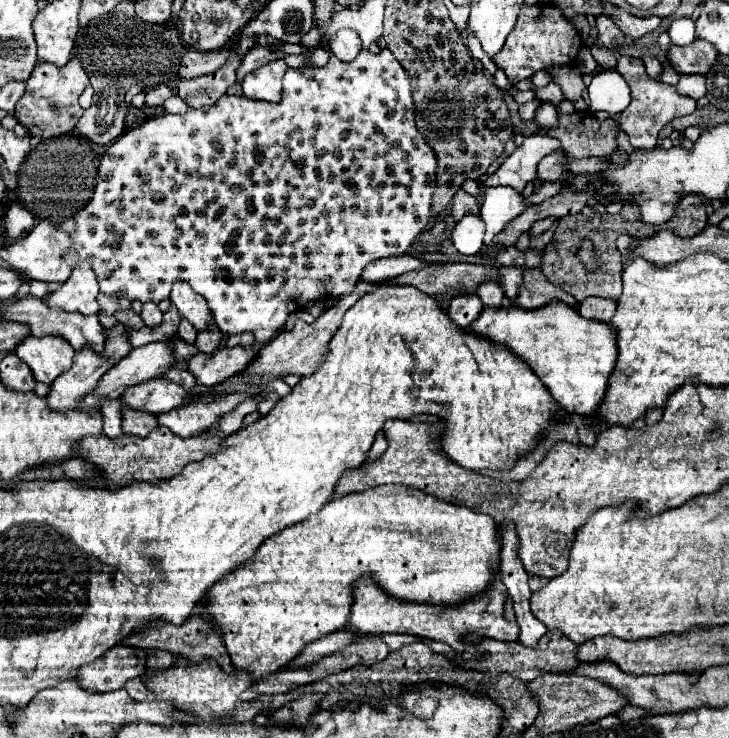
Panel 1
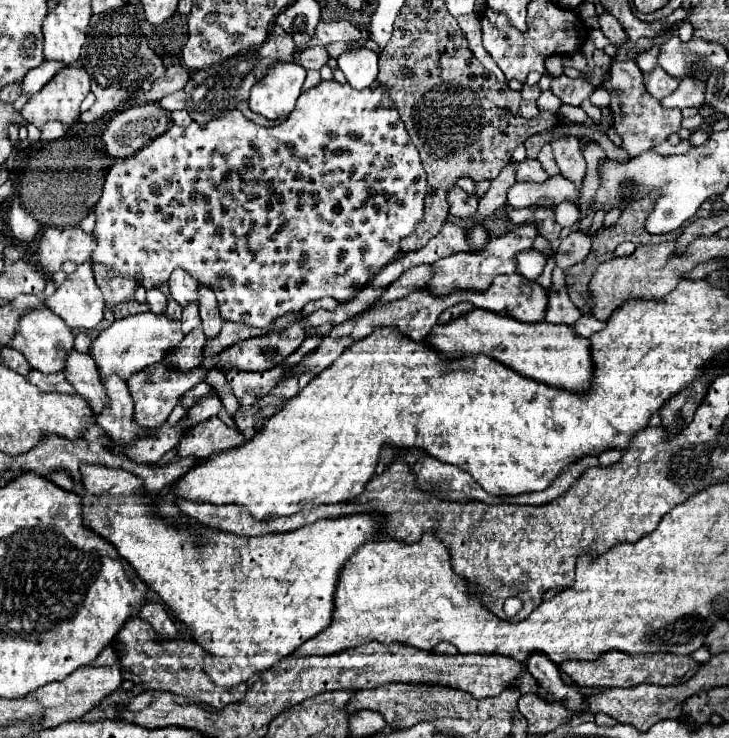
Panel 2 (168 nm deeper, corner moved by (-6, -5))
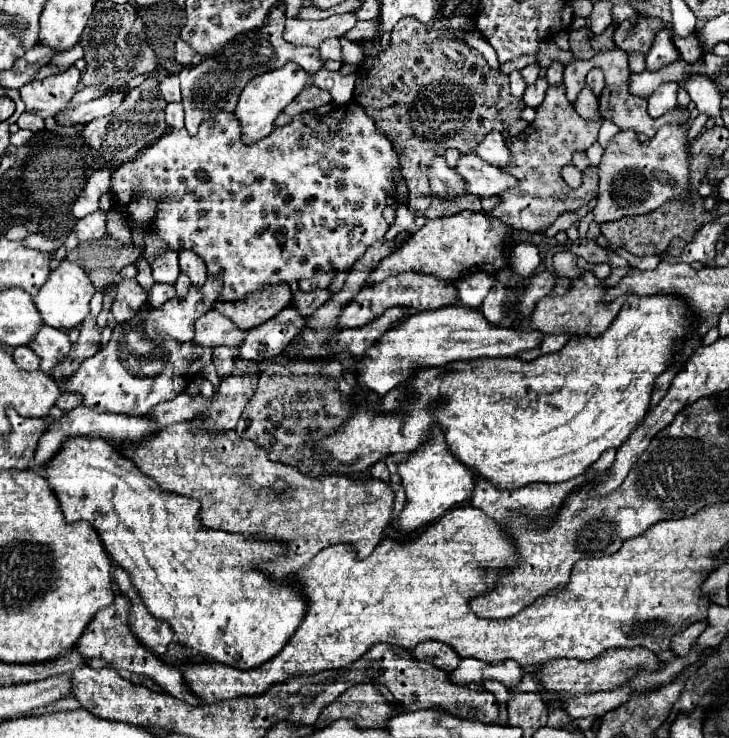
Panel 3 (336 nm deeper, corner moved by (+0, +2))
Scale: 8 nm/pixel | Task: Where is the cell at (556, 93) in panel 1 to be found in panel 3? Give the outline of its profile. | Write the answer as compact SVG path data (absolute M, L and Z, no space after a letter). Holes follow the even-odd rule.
M537 78L535 84L527 86L527 90L523 92L523 102L525 102L525 106L533 106L533 108L537 108L537 106L543 102L543 98L545 98L547 86L549 86L549 84L547 84L545 78Z

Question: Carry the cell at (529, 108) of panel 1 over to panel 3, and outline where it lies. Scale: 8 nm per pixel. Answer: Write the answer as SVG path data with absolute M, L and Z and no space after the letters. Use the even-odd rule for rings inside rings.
M513 70L513 72L509 74L509 80L511 80L511 94L513 94L515 98L521 98L523 92L525 92L525 88L527 88L527 84L525 84L523 78L521 78L521 72L519 72L519 70Z

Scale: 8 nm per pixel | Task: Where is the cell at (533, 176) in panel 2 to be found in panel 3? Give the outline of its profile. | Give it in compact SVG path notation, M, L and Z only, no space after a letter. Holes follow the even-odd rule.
M491 132L483 138L483 142L479 142L479 146L475 148L475 154L479 158L483 158L485 162L503 168L511 162L511 152L505 146L505 140L501 136L501 132Z

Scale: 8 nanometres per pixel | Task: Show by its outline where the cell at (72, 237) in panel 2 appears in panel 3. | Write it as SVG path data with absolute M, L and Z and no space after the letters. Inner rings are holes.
M97 210L85 218L81 218L75 228L73 228L79 236L79 240L93 240L93 238L101 238L107 234L107 212Z

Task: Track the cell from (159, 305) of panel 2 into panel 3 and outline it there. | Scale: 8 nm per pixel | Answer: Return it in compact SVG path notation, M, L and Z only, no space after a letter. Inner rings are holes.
M139 258L139 260L135 262L135 266L137 266L137 282L139 282L145 290L149 290L151 284L155 282L153 276L151 276L151 266L149 266L149 262L147 262L145 258Z

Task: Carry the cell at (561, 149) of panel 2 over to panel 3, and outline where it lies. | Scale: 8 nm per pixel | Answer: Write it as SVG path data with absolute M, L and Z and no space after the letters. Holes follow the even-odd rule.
M549 86L543 104L537 108L537 118L519 134L507 136L507 148L511 148L511 166L505 166L505 172L515 176L519 184L511 190L499 194L501 202L485 212L489 218L499 218L505 224L527 230L527 232L543 232L547 230L563 212L575 212L595 196L579 196L579 190L573 190L561 178L561 168L571 162L573 152L587 150L593 142L597 142L599 126L603 118L593 122L583 120L573 104L565 96L565 86Z

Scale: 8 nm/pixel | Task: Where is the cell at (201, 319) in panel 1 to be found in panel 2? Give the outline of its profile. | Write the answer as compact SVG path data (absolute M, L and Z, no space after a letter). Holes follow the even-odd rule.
M175 269L167 285L169 285L169 289L171 289L171 297L173 297L181 307L185 307L185 305L189 305L189 303L197 303L197 289L199 289L199 285L197 285L197 281L195 281L189 273L185 273L183 269Z

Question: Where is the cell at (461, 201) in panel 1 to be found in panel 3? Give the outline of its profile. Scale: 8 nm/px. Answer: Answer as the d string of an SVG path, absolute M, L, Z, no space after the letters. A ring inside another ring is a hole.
M443 156L433 158L429 168L431 168L429 184L431 184L433 194L437 194L441 198L455 198L455 196L465 194L463 178L459 178L457 172L447 166L447 162L445 162Z

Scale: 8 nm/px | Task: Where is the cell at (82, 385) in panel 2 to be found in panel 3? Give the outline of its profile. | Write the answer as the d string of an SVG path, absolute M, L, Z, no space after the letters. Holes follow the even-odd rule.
M41 326L39 334L35 334L29 348L41 358L41 370L45 374L51 374L51 368L69 354L71 342L67 332L55 330L51 326Z

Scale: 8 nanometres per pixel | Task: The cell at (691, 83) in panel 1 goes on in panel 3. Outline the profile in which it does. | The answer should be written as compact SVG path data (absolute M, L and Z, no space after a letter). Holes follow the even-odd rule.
M665 82L647 98L647 110L651 118L659 118L677 106L677 88L679 86L675 82Z

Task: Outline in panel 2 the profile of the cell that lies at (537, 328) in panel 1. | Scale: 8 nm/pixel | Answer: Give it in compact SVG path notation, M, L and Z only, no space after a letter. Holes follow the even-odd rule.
M473 309L471 313L447 325L437 323L431 333L427 335L429 345L447 359L485 353L525 377L549 383L559 389L567 389L571 393L585 393L591 387L593 357L589 349L589 339L577 335L573 325L553 325L545 321L529 325L523 321L513 321L513 317L505 317L503 313Z

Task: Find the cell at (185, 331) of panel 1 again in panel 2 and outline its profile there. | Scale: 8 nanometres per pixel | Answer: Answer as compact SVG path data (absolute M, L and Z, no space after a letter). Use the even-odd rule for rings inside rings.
M187 305L183 309L183 319L181 319L181 329L185 329L185 333L197 329L197 325L201 325L201 317L197 313L197 305Z

